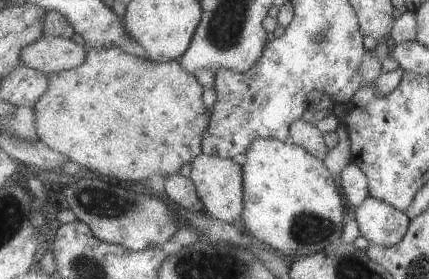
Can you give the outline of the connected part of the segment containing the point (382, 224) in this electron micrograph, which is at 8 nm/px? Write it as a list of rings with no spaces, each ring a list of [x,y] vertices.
[[[367,197],[355,210],[362,236],[376,245],[397,244],[406,234],[410,216],[377,197]]]

